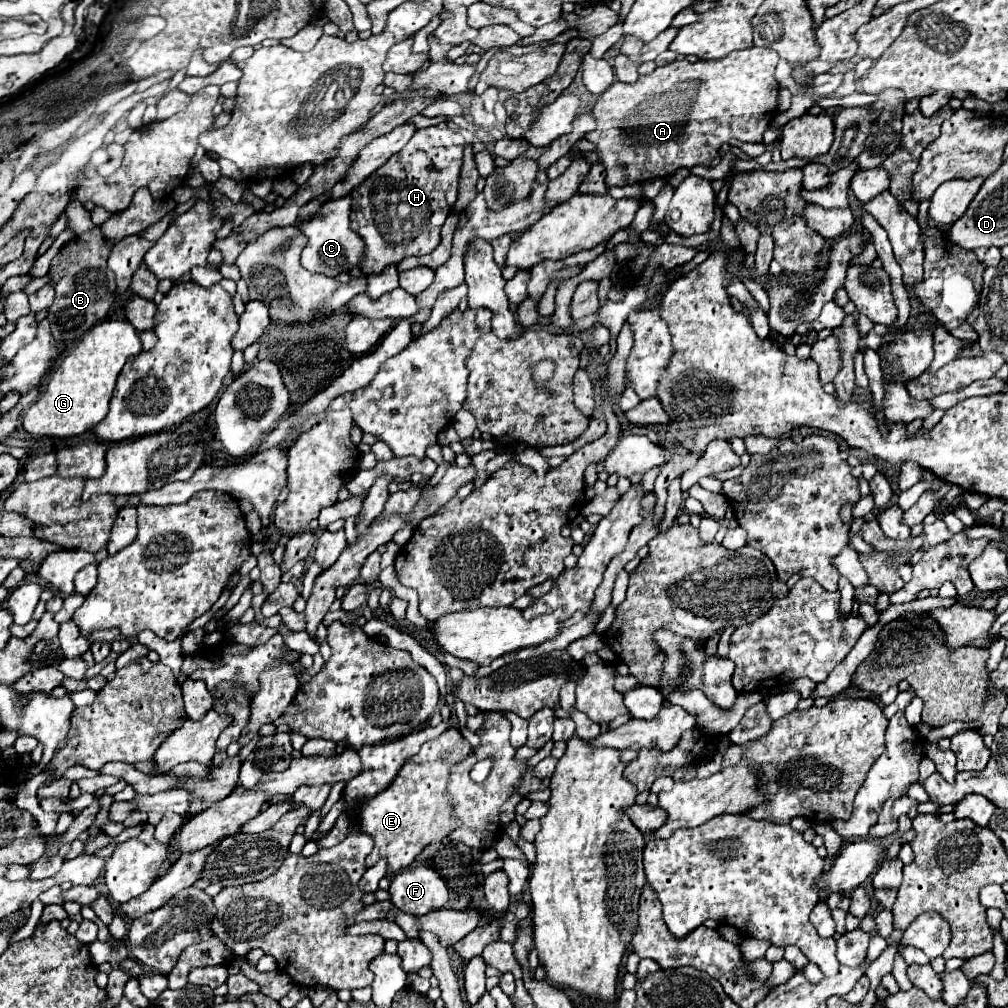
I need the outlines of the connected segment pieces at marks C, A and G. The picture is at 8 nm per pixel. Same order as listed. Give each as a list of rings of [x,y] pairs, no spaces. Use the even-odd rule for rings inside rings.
[[[325,195],[305,203],[305,207],[301,207],[301,213],[299,213],[299,219],[301,215],[309,215],[309,219],[301,223],[301,231],[309,239],[301,253],[301,265],[311,273],[337,277],[339,273],[347,273],[351,267],[361,263],[365,245],[363,245],[363,239],[349,229],[349,213],[351,213],[349,195],[341,199],[331,199],[329,203],[325,203],[325,207],[321,207],[321,203],[325,203]]]
[[[751,47],[743,51],[733,51],[723,59],[715,61],[673,61],[669,65],[657,67],[649,75],[639,75],[635,83],[615,81],[609,91],[605,91],[593,113],[597,117],[597,129],[587,133],[585,139],[597,145],[597,155],[607,171],[609,187],[623,187],[631,183],[645,183],[655,177],[669,177],[681,167],[703,165],[709,167],[717,157],[717,151],[729,139],[739,139],[743,143],[761,143],[773,115],[777,111],[779,85],[773,77],[778,54],[770,48]]]
[[[101,321],[97,323],[91,331],[85,333],[85,337],[77,343],[77,347],[67,355],[61,357],[51,375],[49,381],[45,385],[45,391],[39,395],[39,399],[29,407],[29,411],[23,417],[23,427],[29,435],[33,437],[75,437],[75,435],[83,435],[85,431],[93,429],[105,415],[107,415],[107,407],[117,383],[117,375],[123,369],[123,365],[127,363],[127,359],[135,357],[141,351],[141,341],[139,341],[139,333],[133,329],[133,325],[129,321]]]

